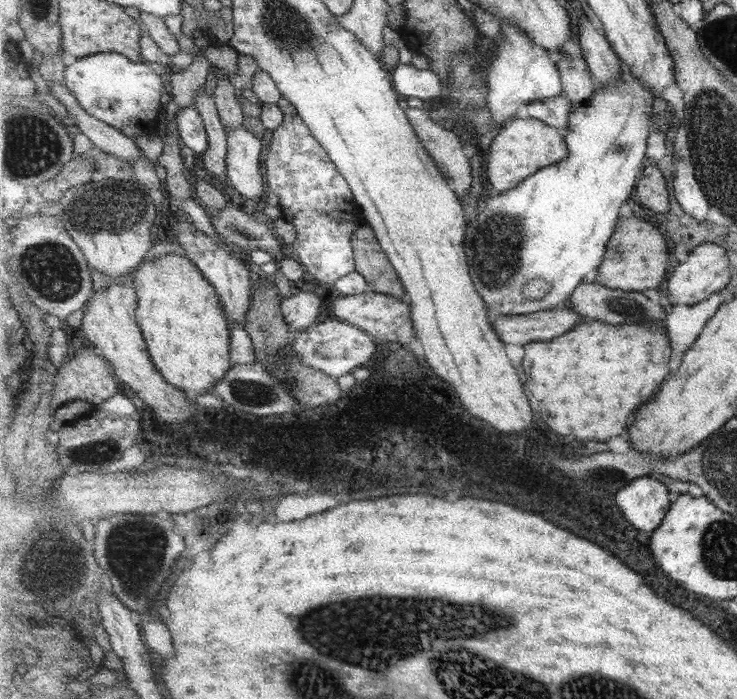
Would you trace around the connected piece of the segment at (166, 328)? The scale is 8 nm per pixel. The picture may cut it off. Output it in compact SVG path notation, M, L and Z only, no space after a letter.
M168 253L143 263L131 285L139 298L138 323L161 374L194 397L210 392L234 364L230 320L208 277L186 255Z

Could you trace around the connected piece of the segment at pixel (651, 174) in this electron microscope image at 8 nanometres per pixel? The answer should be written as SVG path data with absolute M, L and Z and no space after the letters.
M657 166L644 167L636 184L637 201L649 213L669 214L671 212L671 192L669 182Z

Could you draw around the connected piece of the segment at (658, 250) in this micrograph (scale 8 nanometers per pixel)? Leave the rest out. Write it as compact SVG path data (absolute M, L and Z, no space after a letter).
M620 218L616 232L608 242L607 252L594 279L609 288L643 292L647 288L659 288L667 276L669 246L659 228L643 218Z

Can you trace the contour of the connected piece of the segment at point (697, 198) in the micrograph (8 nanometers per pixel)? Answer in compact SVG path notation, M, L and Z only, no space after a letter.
M686 160L674 161L674 181L672 182L675 199L693 219L705 222L711 202L705 195L701 181L697 178L694 166Z

